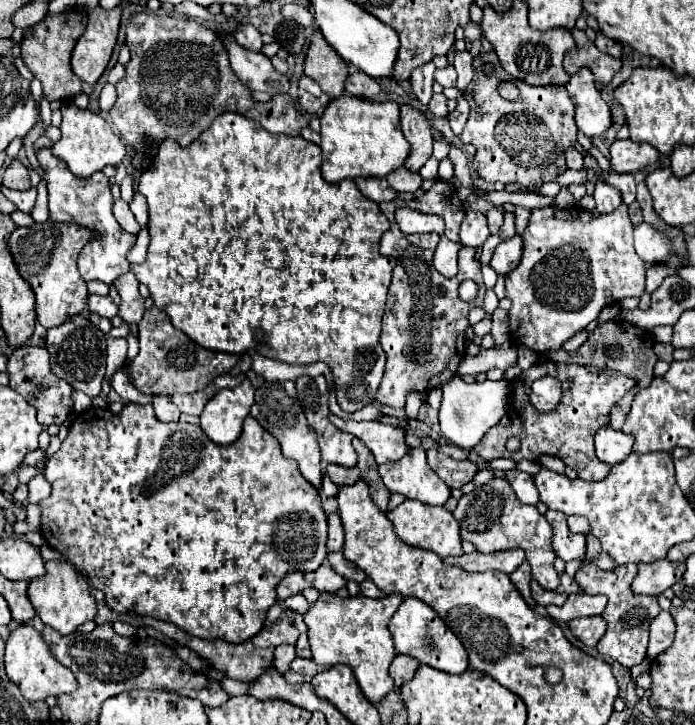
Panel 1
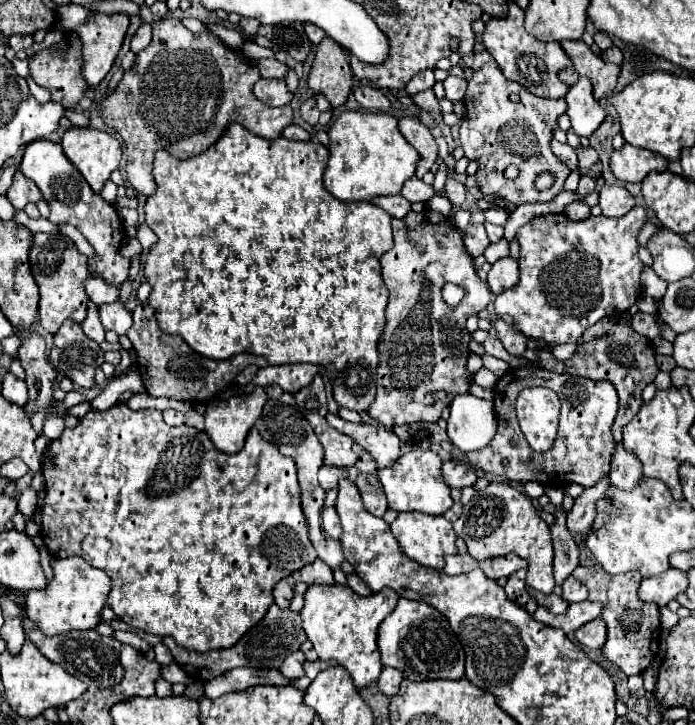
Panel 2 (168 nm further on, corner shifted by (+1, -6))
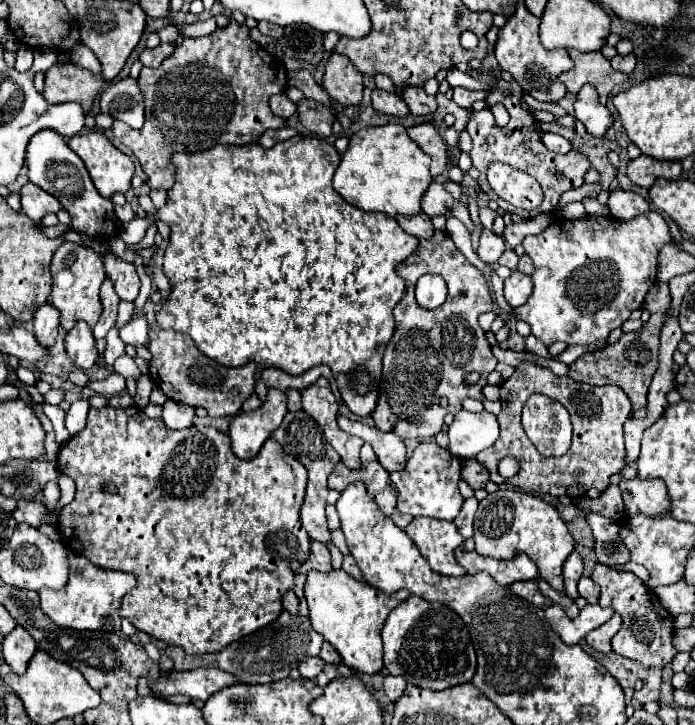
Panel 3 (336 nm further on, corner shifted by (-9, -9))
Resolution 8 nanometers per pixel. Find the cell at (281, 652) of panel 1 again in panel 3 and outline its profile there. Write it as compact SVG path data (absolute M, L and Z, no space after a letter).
M315 656L315 658L307 658L305 662L301 662L299 664L299 672L301 672L303 678L315 680L319 676L319 672L323 670L323 666L325 666L325 662L319 656Z

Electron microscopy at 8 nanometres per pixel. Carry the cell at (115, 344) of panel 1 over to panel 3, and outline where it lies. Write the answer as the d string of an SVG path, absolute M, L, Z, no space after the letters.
M121 356L121 358L117 358L115 364L113 364L113 368L115 368L117 374L121 374L121 376L125 376L125 378L133 378L133 380L137 380L137 378L141 376L141 372L139 372L135 360L129 358L129 356Z

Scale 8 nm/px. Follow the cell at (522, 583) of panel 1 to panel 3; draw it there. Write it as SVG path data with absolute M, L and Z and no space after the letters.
M535 580L515 582L515 584L511 584L509 588L511 588L511 592L513 592L513 594L517 594L517 596L525 598L527 602L531 602L531 604L535 604L535 606L543 606L543 602L545 602L545 598L541 596L541 592L539 592L539 588L537 588L537 582L535 582Z

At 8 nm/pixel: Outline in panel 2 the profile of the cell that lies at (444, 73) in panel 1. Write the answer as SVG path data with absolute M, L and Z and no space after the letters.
M449 75L449 77L443 81L443 87L445 87L445 95L447 95L447 99L455 103L455 101L461 101L461 99L463 99L465 89L467 89L467 79Z

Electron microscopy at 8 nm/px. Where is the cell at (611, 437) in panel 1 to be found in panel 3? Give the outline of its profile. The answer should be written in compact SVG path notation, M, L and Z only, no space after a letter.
M621 480L619 488L627 516L645 514L649 518L661 518L671 512L671 500L663 480Z

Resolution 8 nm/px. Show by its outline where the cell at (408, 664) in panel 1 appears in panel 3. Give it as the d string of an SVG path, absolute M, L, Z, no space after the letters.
M385 676L385 694L387 694L393 702L403 696L405 686L407 686L405 678L401 678L401 676Z

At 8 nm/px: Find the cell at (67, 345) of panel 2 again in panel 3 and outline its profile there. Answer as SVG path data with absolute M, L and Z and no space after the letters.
M77 322L73 330L65 336L65 348L69 358L77 364L81 370L89 370L97 362L97 348L91 328L85 322Z

